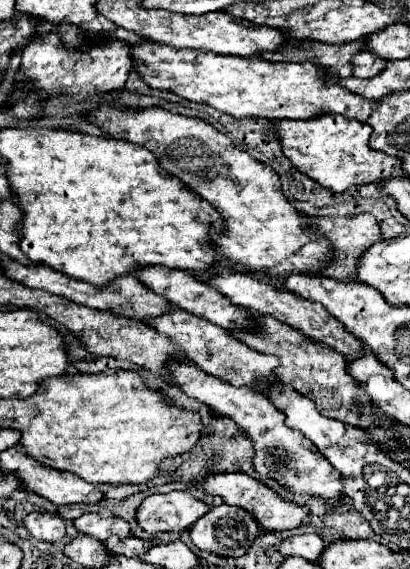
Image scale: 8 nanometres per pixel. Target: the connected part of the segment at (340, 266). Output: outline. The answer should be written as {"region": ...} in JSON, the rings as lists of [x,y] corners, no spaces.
{"region":[[[362,213],[362,215],[354,215],[354,217],[318,217],[318,223],[310,225],[312,229],[318,229],[320,235],[324,235],[330,245],[332,245],[332,259],[328,261],[328,265],[320,267],[322,275],[332,277],[332,279],[342,279],[342,281],[350,281],[354,279],[354,271],[356,271],[356,259],[376,241],[380,241],[380,229],[376,219],[370,213]]]}

